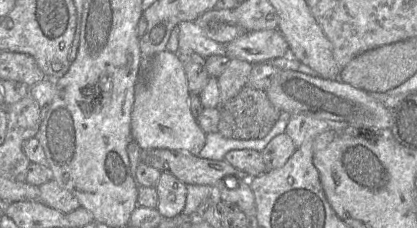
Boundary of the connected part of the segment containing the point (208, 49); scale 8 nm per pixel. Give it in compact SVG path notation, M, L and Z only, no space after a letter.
M183 21L178 24L179 29L179 50L178 55L199 54L203 58L212 55L226 55L225 45L204 35L201 28L191 21Z

